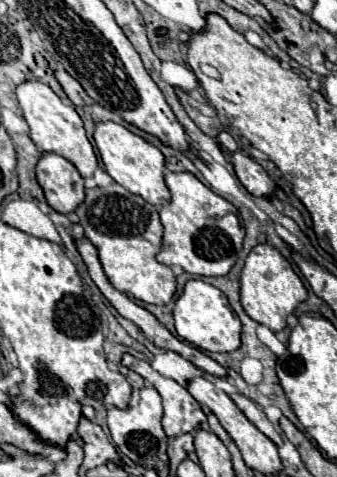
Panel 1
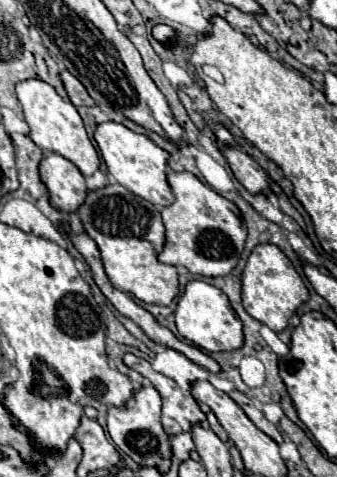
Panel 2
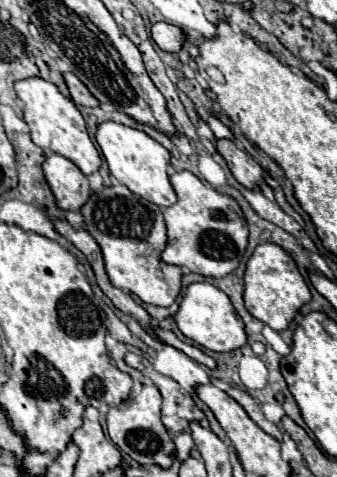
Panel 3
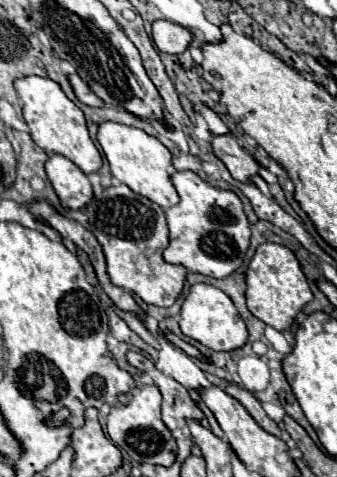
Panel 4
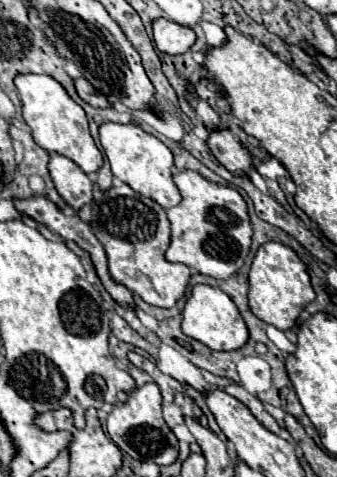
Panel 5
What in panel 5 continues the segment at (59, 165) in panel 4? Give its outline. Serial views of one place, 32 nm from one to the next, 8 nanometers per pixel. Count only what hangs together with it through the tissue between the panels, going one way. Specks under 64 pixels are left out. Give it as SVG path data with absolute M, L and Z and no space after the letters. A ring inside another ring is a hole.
M54 154L50 158L48 170L50 170L56 190L74 210L80 210L84 204L92 202L94 184L88 178L88 174L78 164L74 164L70 158Z

